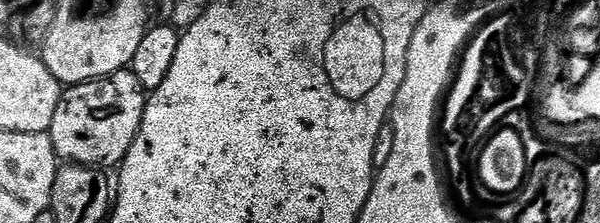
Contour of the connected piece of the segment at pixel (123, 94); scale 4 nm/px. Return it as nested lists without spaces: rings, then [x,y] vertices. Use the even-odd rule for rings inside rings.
[[[128,69],[65,88],[50,130],[57,158],[74,165],[119,166],[138,135],[145,104],[146,90]]]

